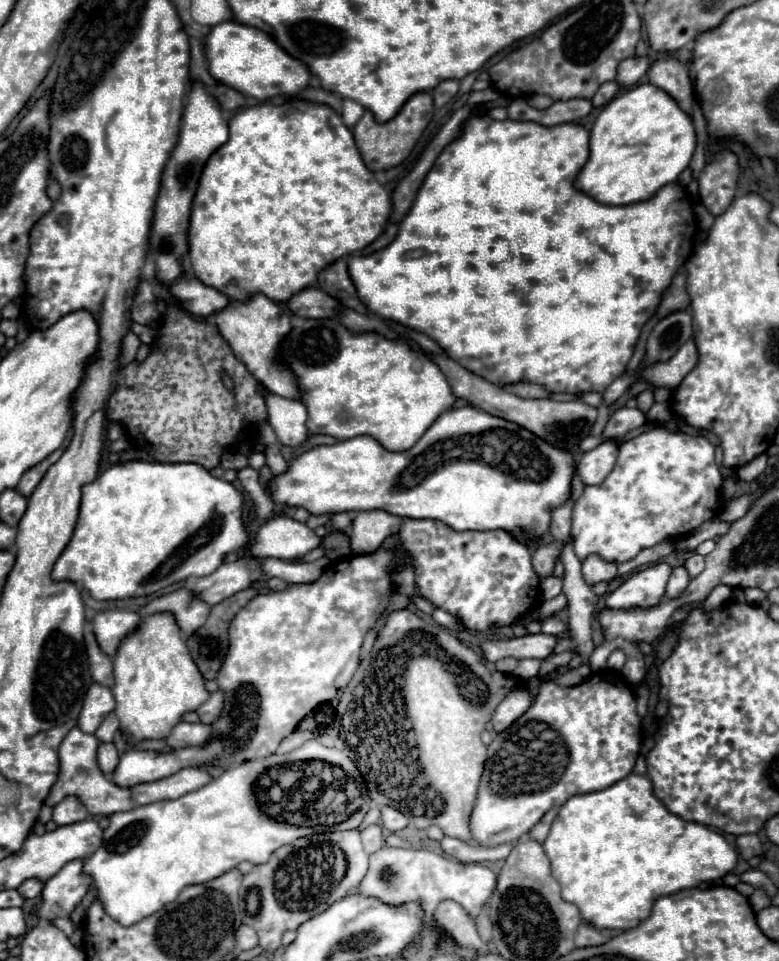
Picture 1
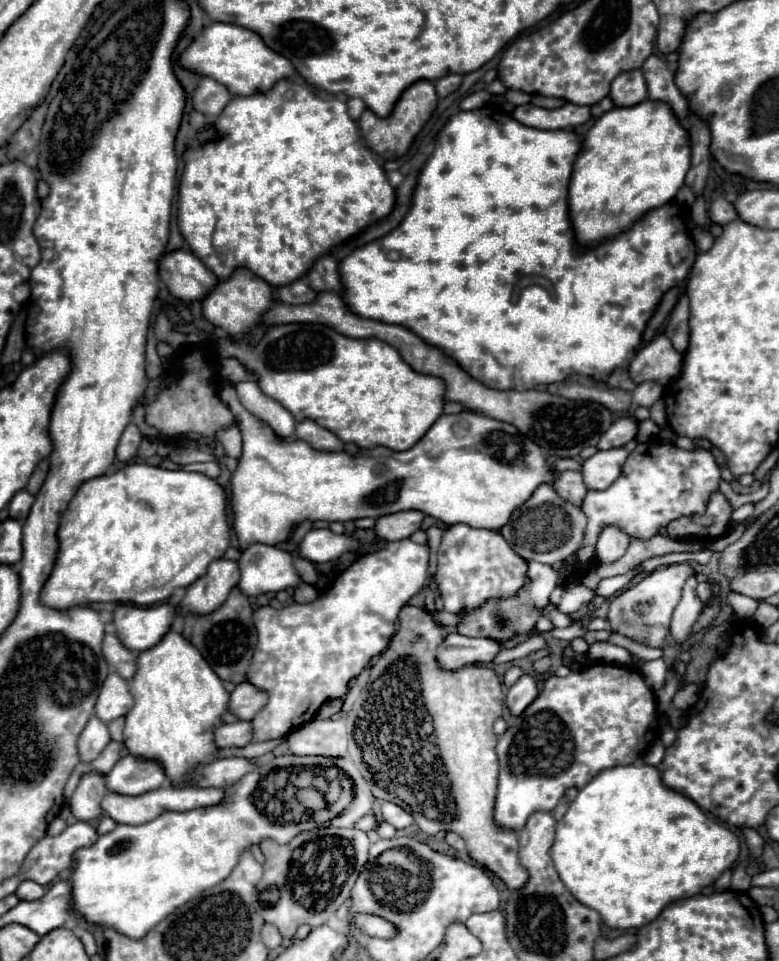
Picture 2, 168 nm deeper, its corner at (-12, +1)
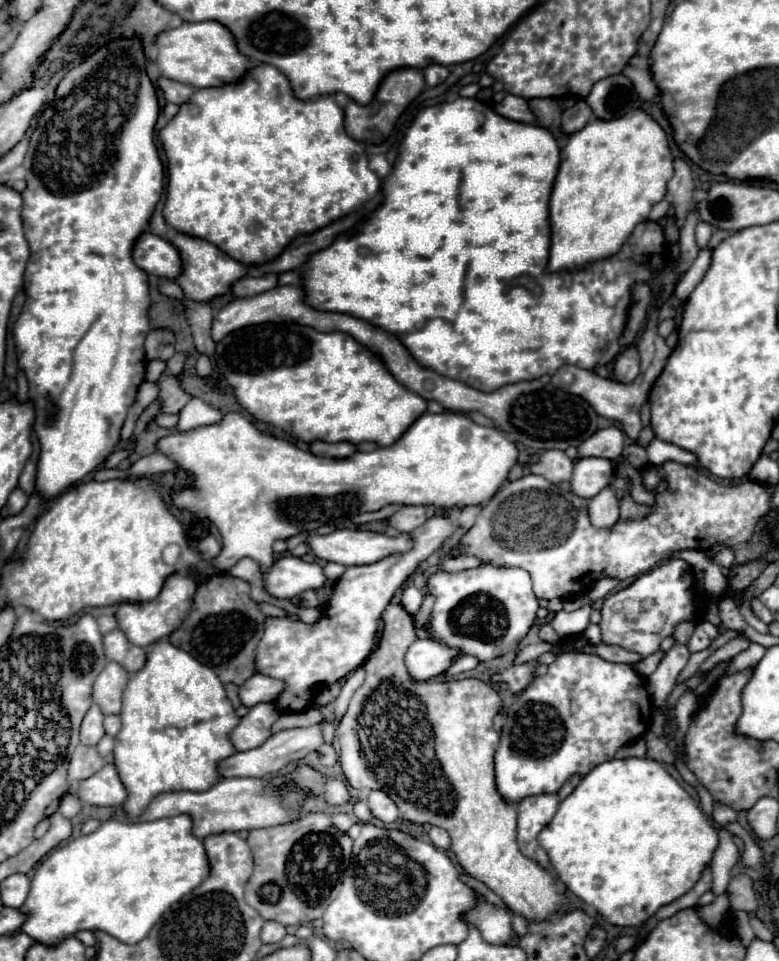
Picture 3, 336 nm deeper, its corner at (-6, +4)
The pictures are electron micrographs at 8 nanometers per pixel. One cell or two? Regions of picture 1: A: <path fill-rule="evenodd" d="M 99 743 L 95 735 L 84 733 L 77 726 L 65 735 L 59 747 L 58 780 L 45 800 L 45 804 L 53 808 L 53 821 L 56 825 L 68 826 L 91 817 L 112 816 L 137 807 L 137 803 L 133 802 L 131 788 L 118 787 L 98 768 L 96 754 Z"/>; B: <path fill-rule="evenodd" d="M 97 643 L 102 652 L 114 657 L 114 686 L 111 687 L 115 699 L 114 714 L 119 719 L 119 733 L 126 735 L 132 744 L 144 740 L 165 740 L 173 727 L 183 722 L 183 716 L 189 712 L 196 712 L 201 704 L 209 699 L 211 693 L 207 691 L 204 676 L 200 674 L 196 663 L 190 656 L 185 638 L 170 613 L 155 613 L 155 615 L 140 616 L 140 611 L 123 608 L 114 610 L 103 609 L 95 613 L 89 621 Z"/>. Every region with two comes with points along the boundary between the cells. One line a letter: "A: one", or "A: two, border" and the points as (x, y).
A: two, border (52, 807), (64, 796), (75, 795), (92, 816)
B: two, border (142, 617), (140, 622), (120, 642), (114, 657)

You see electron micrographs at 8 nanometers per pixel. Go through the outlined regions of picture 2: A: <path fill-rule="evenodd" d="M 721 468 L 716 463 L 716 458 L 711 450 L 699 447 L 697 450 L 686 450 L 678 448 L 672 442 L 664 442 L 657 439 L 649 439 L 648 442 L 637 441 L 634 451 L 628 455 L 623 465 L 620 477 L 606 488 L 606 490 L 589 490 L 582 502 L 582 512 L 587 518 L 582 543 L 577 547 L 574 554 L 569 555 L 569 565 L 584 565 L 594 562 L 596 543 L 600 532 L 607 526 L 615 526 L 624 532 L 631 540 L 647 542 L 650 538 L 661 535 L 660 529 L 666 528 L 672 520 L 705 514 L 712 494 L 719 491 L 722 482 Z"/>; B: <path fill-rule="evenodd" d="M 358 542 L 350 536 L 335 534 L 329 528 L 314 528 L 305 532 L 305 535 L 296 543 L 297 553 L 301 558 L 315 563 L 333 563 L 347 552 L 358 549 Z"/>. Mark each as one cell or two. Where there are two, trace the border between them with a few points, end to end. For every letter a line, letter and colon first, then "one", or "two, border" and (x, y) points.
A: one
B: one

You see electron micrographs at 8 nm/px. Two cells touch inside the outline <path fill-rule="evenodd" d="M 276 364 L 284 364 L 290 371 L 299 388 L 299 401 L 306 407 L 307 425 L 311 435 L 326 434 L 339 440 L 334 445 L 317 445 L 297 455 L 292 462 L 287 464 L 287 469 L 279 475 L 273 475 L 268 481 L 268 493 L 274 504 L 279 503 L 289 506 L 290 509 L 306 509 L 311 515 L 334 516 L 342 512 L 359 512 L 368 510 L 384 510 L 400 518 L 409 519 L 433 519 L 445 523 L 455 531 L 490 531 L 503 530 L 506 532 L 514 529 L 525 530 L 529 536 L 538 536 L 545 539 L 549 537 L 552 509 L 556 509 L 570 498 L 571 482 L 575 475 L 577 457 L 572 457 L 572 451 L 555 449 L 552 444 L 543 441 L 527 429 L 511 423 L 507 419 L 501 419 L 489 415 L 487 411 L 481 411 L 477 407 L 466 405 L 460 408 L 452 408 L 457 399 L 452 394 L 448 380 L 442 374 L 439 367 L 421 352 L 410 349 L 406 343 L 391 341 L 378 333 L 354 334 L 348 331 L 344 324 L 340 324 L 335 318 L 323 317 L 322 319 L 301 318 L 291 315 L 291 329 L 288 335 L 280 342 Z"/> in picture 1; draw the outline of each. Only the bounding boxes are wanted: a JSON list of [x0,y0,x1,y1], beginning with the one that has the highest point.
[[276,315,457,452],[268,405,577,537]]

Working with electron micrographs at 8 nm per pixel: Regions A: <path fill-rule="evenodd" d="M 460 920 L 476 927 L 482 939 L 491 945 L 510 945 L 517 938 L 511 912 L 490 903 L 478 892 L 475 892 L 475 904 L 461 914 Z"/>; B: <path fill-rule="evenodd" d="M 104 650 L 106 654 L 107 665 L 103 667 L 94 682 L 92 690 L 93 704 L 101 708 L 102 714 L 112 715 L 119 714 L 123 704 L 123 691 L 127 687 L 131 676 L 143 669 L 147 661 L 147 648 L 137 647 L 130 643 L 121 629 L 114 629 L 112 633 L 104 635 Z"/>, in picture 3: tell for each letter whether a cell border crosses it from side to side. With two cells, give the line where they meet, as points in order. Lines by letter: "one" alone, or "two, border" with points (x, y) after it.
A: one
B: two, border (107, 662), (110, 659), (115, 660), (131, 675)

